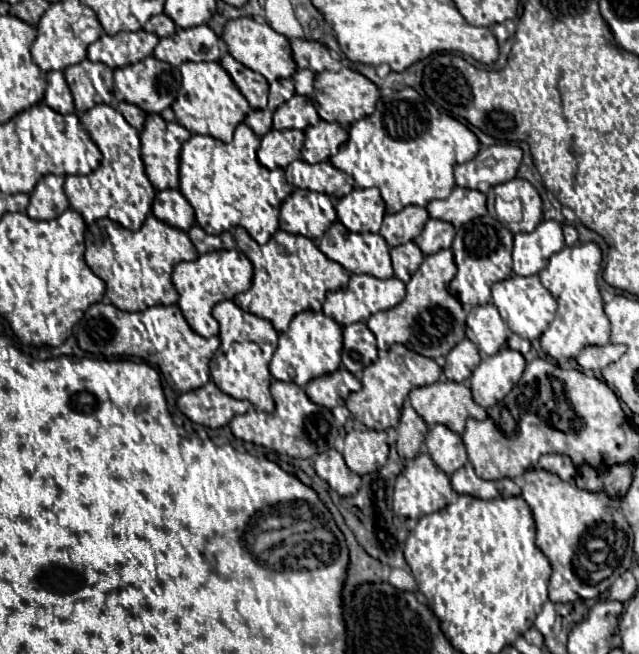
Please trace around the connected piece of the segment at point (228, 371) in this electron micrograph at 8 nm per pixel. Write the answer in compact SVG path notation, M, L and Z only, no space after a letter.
M234 301L218 303L214 307L214 317L220 323L220 349L210 361L210 377L226 395L234 399L246 399L258 411L272 413L274 399L270 395L272 377L268 365L278 345L278 333L274 331L272 323L252 313L244 313L240 307L236 307Z

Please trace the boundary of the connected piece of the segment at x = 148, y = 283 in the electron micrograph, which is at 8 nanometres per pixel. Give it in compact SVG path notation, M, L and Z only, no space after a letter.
M150 215L140 231L124 229L120 223L100 219L86 229L86 263L106 281L106 297L122 311L144 311L154 305L174 305L178 291L172 283L172 269L182 261L198 259L188 233L170 227Z

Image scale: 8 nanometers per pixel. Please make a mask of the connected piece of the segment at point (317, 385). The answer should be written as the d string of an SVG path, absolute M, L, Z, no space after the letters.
M342 367L336 373L312 379L304 387L304 391L314 403L328 407L328 409L334 409L338 405L344 405L346 397L352 391L360 391L360 387L362 387L362 383Z

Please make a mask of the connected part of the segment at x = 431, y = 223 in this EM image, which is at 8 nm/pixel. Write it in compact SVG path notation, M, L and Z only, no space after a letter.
M428 219L422 233L414 239L414 243L422 249L424 255L432 255L440 249L450 249L454 239L454 227L440 219Z

